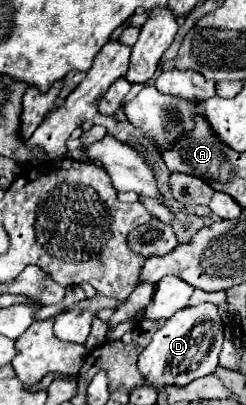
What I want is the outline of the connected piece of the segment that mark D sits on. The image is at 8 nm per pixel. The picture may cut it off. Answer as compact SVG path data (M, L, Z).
M202 303L196 307L184 307L176 311L162 329L158 329L150 345L138 357L138 371L150 381L150 385L188 385L198 377L206 377L216 371L224 335L212 333L220 321L220 311L214 303Z

